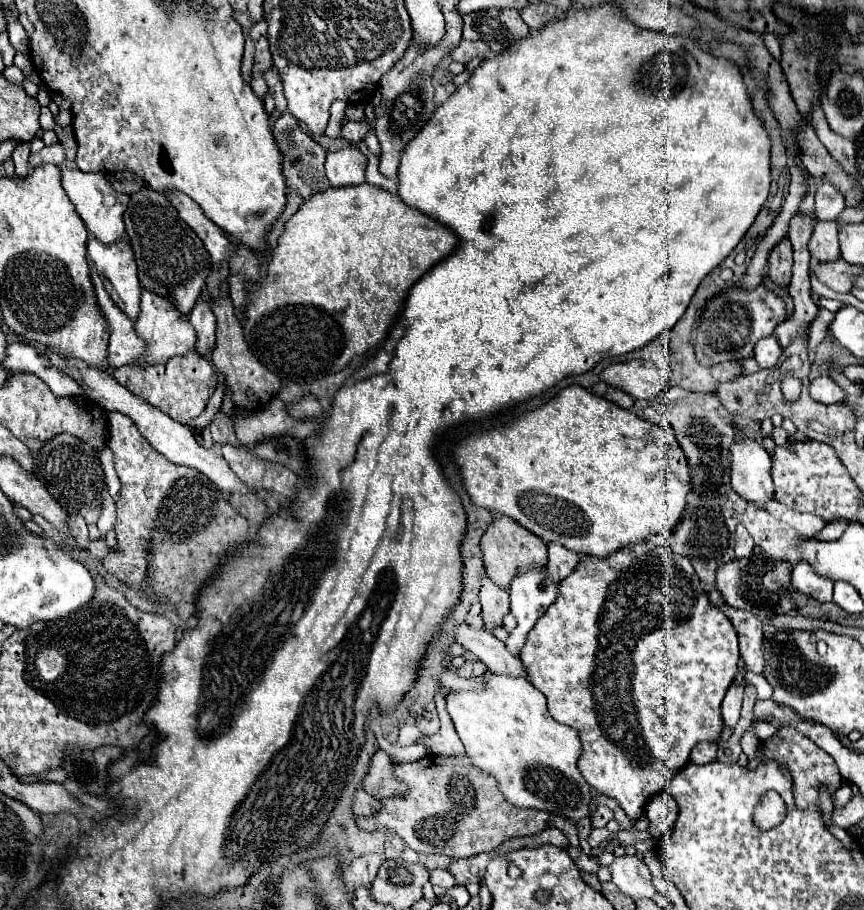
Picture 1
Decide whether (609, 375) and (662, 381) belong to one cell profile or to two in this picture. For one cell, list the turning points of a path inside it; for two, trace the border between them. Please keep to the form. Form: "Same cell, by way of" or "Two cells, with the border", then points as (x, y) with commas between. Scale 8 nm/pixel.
Same cell, by way of (650, 388)

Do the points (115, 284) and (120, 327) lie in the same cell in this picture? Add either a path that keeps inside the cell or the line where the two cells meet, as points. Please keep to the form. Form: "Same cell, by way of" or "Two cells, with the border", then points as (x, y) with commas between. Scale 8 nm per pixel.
Two cells, with the border (90, 261), (93, 262), (98, 273), (101, 275), (104, 287), (110, 294), (112, 301), (135, 322)

